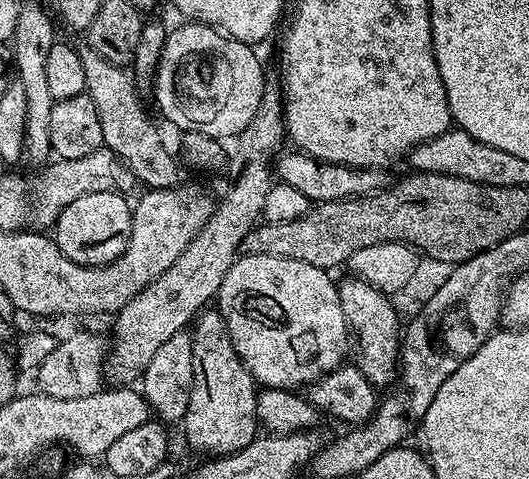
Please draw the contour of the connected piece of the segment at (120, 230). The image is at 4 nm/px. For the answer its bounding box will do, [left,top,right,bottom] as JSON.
[54,192,132,266]

